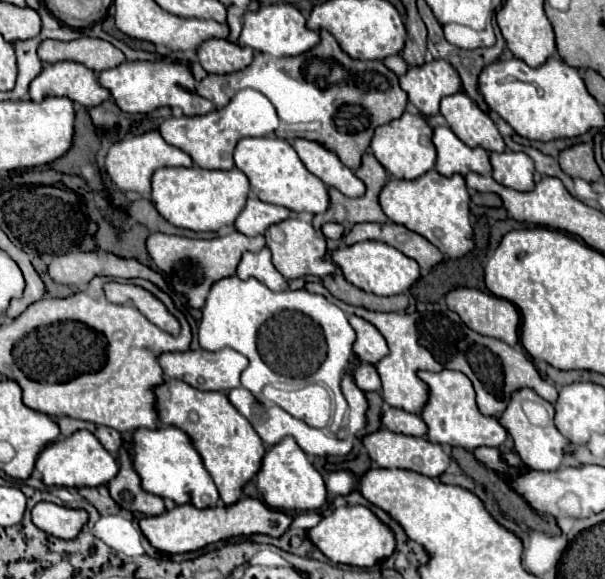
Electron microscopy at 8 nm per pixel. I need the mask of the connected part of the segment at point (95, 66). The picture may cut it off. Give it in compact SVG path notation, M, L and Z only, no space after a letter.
M78 38L72 42L44 40L38 48L38 56L42 62L48 62L48 64L54 64L60 60L74 60L88 66L94 72L120 66L126 60L126 56L116 46L98 38Z

